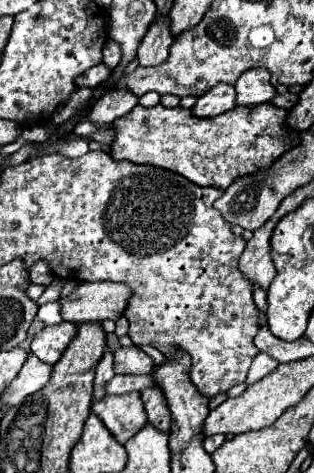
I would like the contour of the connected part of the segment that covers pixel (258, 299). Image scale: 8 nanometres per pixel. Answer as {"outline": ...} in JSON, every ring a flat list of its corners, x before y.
{"outline":[[254,289,254,303,260,311,260,323,266,323,266,293,262,289]]}

